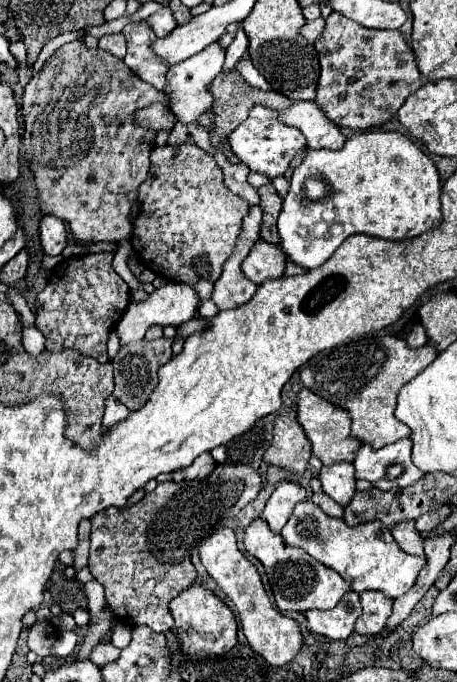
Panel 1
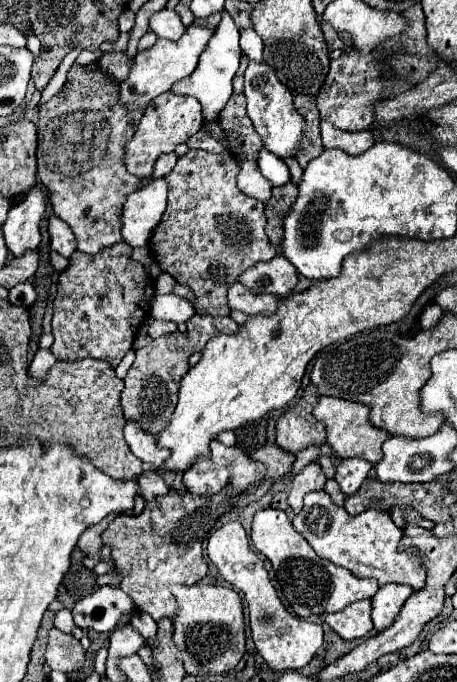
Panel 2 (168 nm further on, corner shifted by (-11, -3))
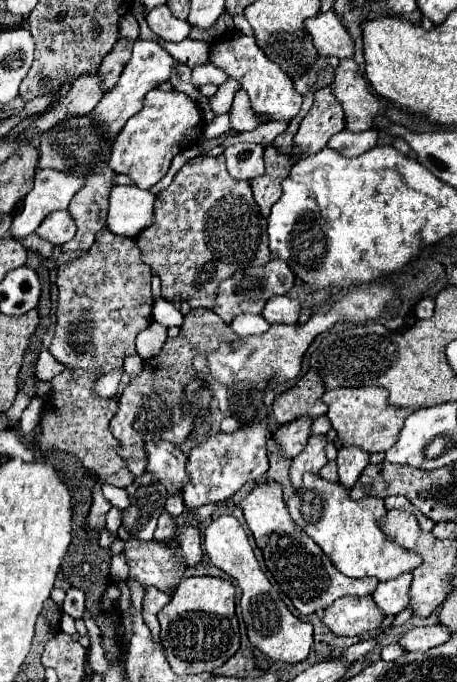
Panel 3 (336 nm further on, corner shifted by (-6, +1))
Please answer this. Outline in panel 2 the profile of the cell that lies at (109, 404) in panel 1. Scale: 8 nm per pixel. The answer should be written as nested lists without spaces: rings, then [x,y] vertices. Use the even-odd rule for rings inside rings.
[[[134,421],[126,423],[124,437],[126,437],[126,441],[128,441],[128,445],[130,445],[130,449],[132,449],[132,453],[136,457],[140,457],[144,463],[150,463],[150,467],[154,471],[164,469],[164,463],[170,457],[170,451],[168,449],[160,449],[156,439],[150,433],[144,433],[140,429],[140,425],[136,425]]]

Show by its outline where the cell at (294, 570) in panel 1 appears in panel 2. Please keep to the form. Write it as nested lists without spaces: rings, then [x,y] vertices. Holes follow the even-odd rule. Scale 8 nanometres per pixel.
[[[266,507],[266,509],[256,511],[250,537],[252,537],[254,547],[270,559],[284,597],[292,605],[294,613],[302,619],[310,615],[340,611],[354,601],[370,599],[378,591],[378,581],[358,579],[344,567],[338,567],[330,563],[328,559],[318,557],[314,549],[308,545],[308,541],[292,527],[290,517],[282,509]]]

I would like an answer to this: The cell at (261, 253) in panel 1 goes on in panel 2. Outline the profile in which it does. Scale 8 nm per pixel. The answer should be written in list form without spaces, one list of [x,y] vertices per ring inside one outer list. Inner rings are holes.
[[[276,255],[272,261],[256,263],[252,269],[246,269],[238,277],[238,283],[252,289],[254,293],[288,297],[298,283],[298,273],[284,255]]]

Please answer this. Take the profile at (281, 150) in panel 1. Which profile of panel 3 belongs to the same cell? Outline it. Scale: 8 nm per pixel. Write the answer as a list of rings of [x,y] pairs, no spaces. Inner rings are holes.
[[[229,33],[225,35],[213,49],[211,49],[211,61],[221,67],[229,77],[237,79],[243,89],[247,91],[251,99],[251,109],[267,117],[269,121],[285,121],[289,123],[301,109],[301,95],[295,91],[293,81],[279,69],[277,63],[269,61],[265,53],[257,47],[255,37],[247,37],[243,33]]]

